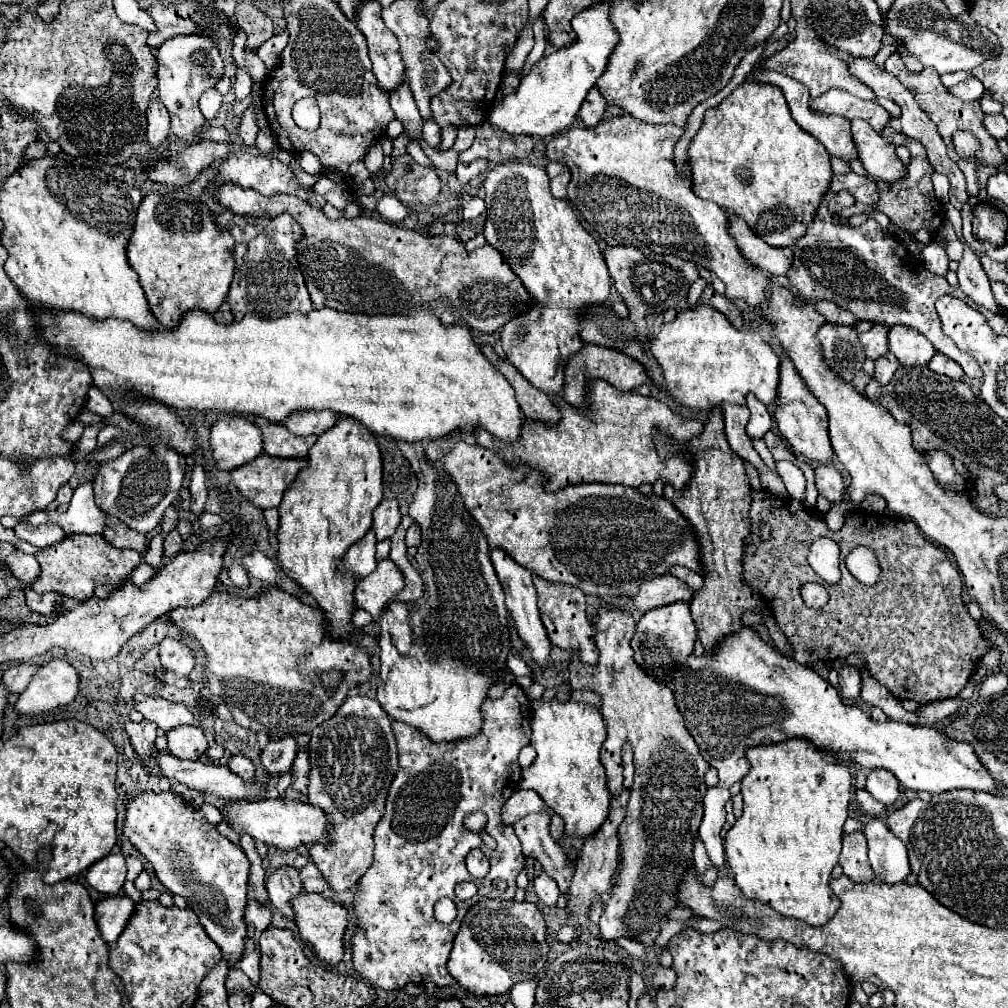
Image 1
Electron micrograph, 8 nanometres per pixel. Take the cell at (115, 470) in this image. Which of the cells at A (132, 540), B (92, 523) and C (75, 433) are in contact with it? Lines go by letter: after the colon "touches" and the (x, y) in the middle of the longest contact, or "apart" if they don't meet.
A: touches (127, 524)
B: touches (95, 501)
C: apart

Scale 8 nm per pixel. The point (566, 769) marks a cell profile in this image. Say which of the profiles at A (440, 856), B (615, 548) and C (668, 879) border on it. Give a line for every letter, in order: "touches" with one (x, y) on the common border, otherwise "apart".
A: touches (530, 722)
B: apart
C: touches (600, 752)

